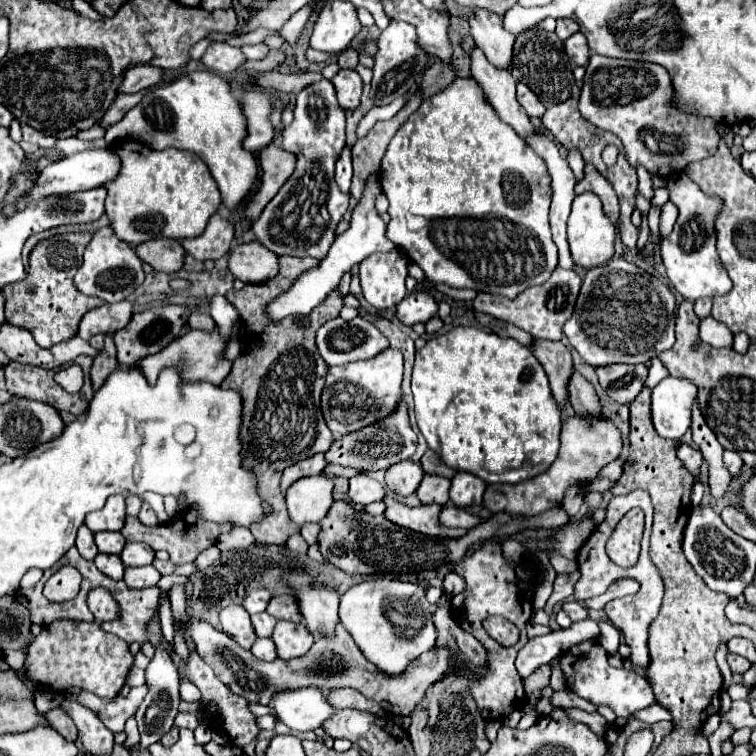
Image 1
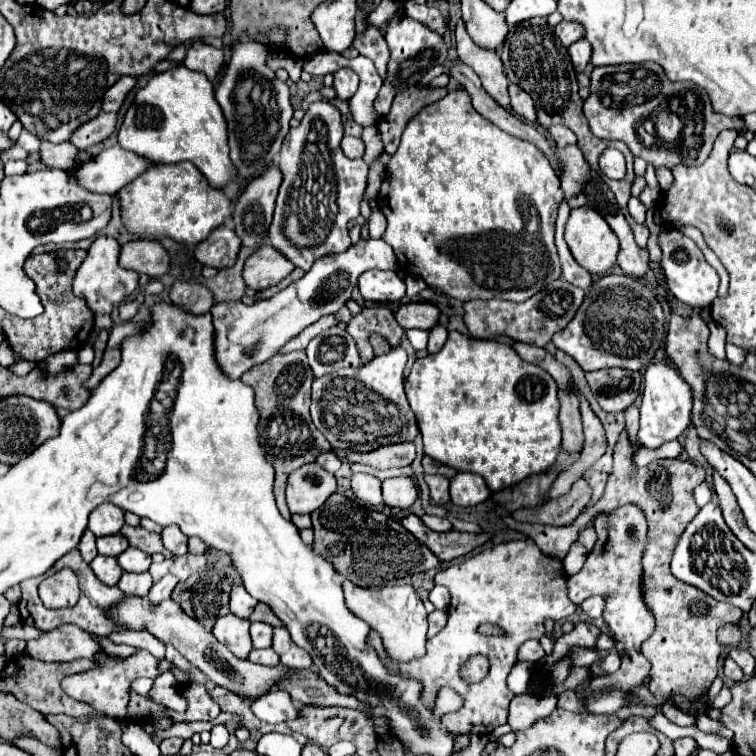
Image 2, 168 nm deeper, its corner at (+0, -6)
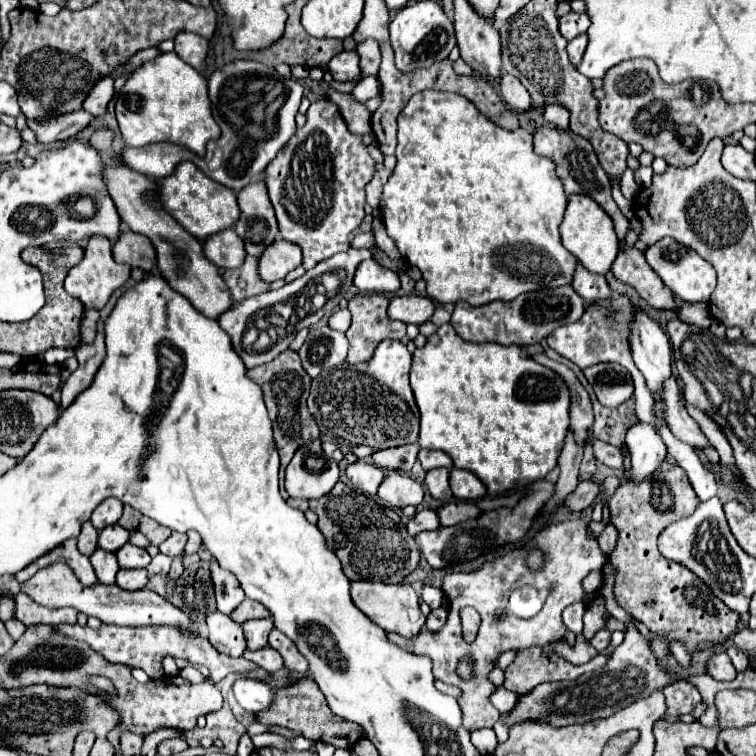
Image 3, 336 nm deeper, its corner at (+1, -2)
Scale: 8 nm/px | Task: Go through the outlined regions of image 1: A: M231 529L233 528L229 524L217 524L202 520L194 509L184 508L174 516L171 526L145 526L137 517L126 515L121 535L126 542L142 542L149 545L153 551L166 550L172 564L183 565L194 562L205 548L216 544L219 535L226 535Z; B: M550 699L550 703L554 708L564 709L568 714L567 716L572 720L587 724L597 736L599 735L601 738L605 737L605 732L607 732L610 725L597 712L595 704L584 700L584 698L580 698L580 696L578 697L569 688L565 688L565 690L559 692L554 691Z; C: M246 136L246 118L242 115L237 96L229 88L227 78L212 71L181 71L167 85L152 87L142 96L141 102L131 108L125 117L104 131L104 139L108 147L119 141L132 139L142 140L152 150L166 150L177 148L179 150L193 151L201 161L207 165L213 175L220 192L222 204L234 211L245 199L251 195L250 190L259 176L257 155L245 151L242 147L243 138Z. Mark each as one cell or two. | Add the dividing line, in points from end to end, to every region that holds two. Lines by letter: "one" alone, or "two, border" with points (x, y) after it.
A: one
B: two, border (564, 709), (574, 706), (596, 712)
C: one

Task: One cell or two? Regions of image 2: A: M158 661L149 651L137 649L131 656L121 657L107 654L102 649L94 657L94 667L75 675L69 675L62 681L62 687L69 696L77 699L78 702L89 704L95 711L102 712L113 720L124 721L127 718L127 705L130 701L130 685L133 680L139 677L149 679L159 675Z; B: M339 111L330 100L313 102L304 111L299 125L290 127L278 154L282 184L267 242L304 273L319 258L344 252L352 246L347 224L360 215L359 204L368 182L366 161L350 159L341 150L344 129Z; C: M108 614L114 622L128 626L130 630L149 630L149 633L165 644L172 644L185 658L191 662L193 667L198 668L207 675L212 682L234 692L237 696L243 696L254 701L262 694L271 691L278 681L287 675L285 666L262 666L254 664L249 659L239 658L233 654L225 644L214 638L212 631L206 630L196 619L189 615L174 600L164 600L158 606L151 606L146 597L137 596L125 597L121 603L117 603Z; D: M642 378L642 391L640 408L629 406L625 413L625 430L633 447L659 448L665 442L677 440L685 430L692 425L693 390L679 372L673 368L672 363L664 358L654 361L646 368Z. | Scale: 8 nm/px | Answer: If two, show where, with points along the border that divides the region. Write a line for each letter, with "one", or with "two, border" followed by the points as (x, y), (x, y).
A: one
B: one
C: one
D: two, border (639, 408), (639, 426), (636, 437), (640, 446)

